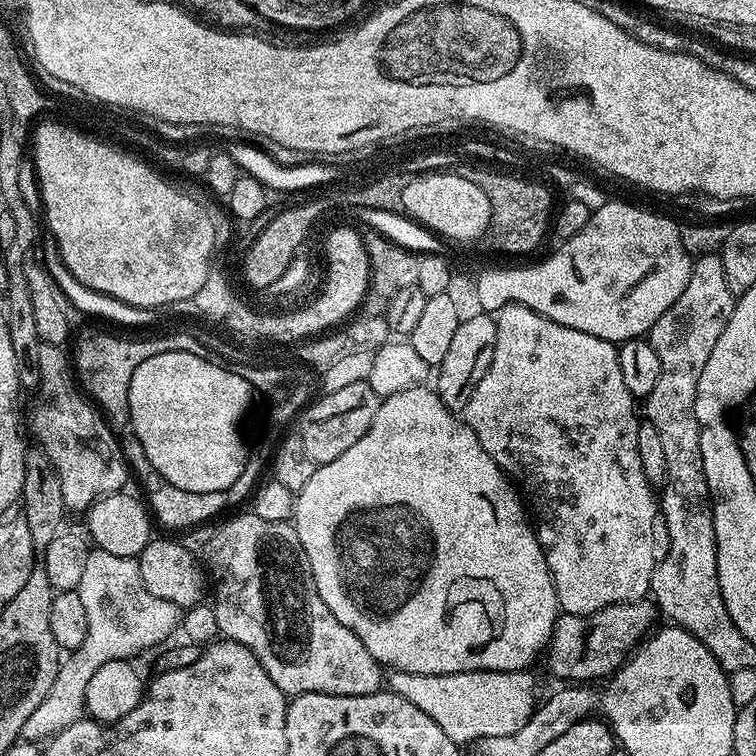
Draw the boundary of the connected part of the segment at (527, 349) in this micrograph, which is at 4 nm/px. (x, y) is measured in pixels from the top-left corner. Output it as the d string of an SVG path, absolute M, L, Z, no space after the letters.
M521 304L502 306L494 313L494 319L494 358L490 358L490 370L482 374L482 382L474 386L474 394L470 394L470 402L466 402L462 419L470 426L470 430L474 430L478 442L482 442L482 450L486 450L490 458L494 458L497 466L515 481L519 491L526 497L536 537L540 539L546 566L552 575L559 611L569 616L589 616L606 606L645 599L652 586L654 570L668 553L668 527L664 521L664 513L660 511L657 493L652 493L655 492L654 486L646 478L642 470L642 460L638 458L638 426L642 420L638 415L637 401L630 394L630 390L626 390L622 366L618 366L617 345L602 338L594 338L594 334L582 334L582 330L570 330L570 326L562 326Z

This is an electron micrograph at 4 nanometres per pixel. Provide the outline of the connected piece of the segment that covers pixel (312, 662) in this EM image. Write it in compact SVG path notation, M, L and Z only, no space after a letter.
M245 511L245 516L236 516L233 520L228 520L224 525L217 527L209 544L202 553L202 564L210 577L210 592L216 595L216 600L211 601L214 614L218 614L218 626L220 627L220 636L225 640L233 640L242 646L246 646L262 662L266 674L274 678L274 686L282 690L285 697L301 696L302 694L334 694L335 696L361 696L362 694L374 694L381 691L382 676L380 672L382 666L372 657L370 650L358 642L358 634L354 630L346 630L334 614L330 614L330 606L322 602L322 594L318 594L318 586L314 586L314 574L310 570L310 562L306 558L306 550L302 550L302 542L298 542L298 534L295 527L288 522L266 522L262 518L255 516L252 511Z

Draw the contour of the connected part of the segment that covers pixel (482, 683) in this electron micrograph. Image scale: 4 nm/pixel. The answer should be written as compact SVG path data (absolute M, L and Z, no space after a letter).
M528 670L522 672L459 672L458 674L438 674L433 678L430 674L393 671L389 675L392 676L389 680L387 677L386 684L391 691L414 702L414 706L418 706L418 710L422 710L422 714L430 714L430 718L434 718L434 722L438 722L438 726L442 726L442 730L446 730L446 734L452 740L471 742L480 736L514 734L524 725L526 719L524 708L533 707L532 700L528 696L532 696L536 692L532 674Z

